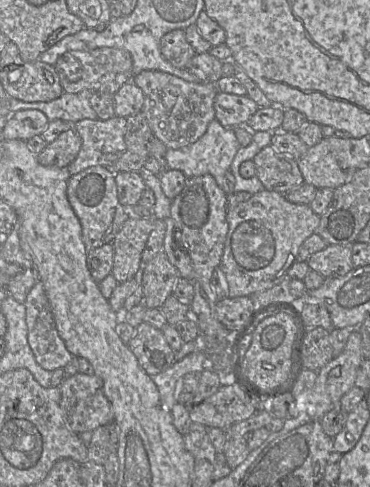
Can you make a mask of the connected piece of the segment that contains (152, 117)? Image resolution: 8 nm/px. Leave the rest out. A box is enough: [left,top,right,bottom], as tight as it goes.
[132,70,218,149]

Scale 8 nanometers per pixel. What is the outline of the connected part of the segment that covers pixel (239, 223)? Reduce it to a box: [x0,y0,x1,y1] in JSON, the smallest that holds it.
[219,189,320,297]

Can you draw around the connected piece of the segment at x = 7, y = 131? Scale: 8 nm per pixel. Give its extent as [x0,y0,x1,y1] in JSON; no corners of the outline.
[1,110,48,141]

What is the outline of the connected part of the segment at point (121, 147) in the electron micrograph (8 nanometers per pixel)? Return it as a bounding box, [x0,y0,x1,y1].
[67,116,126,176]

